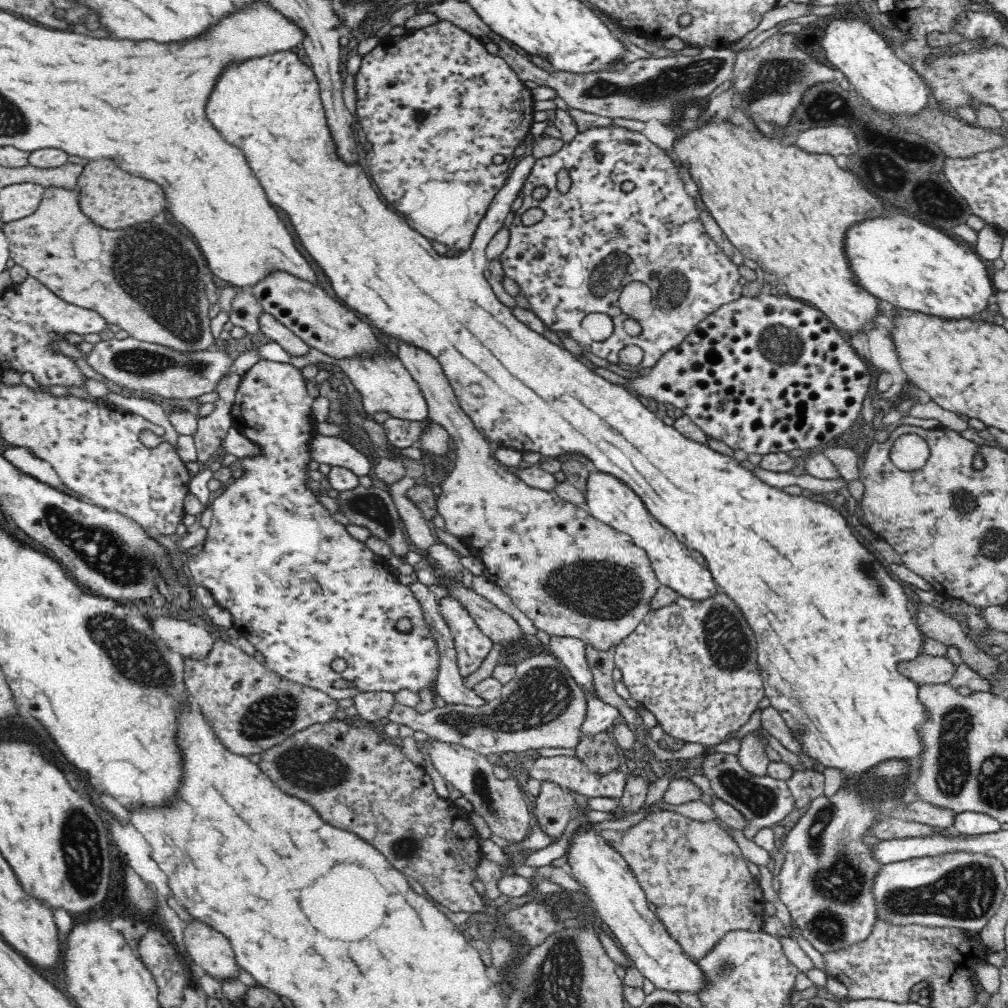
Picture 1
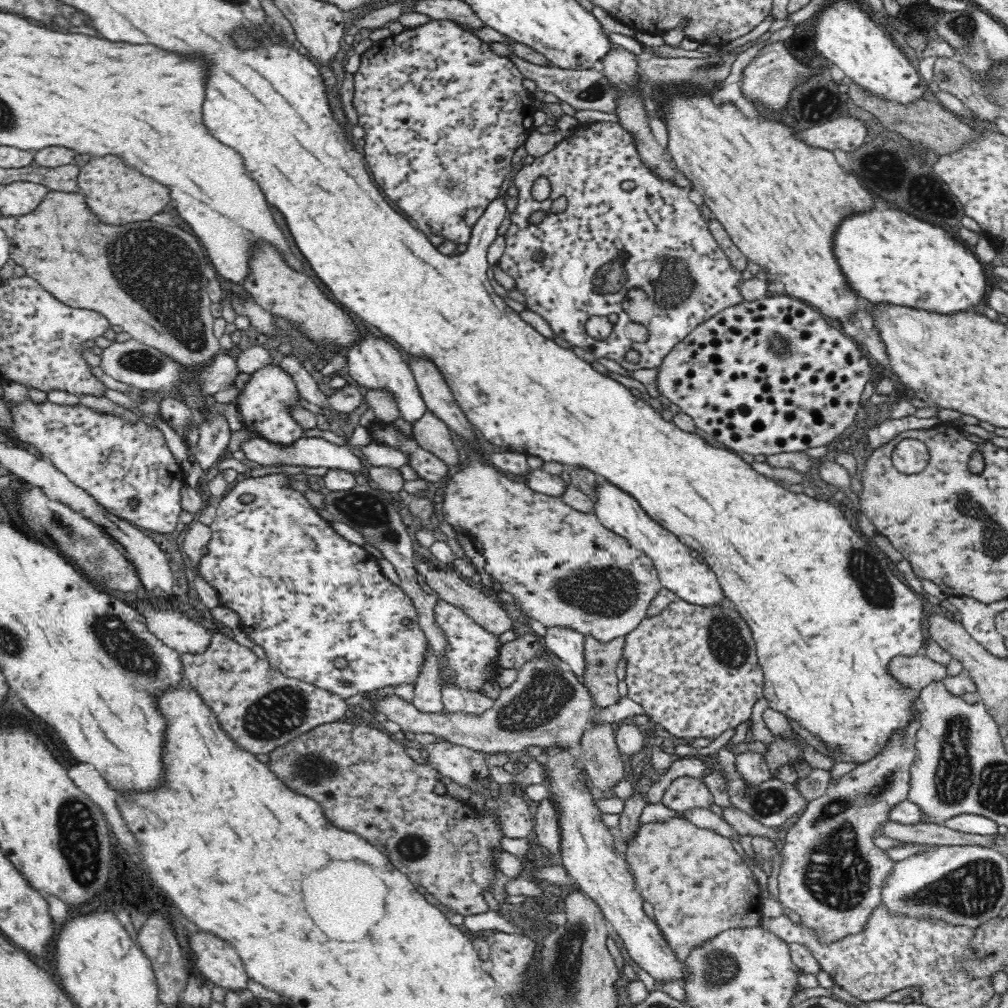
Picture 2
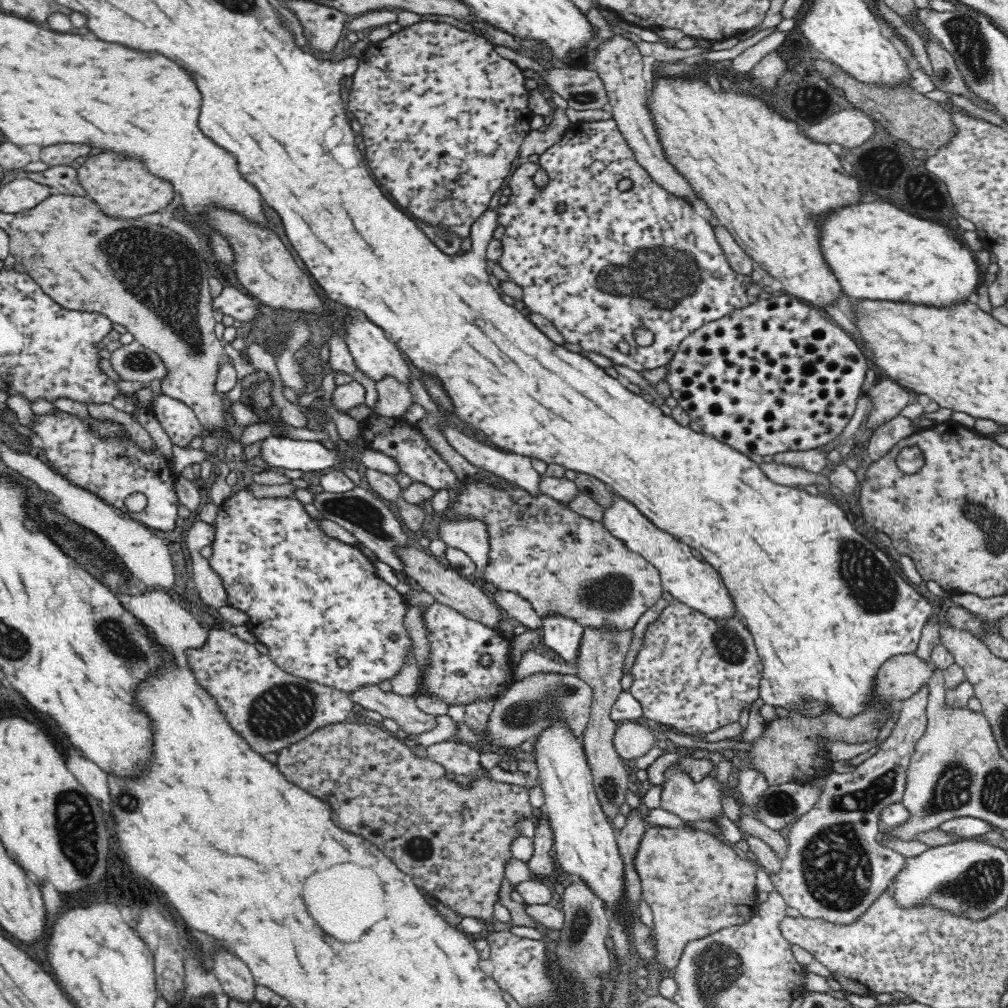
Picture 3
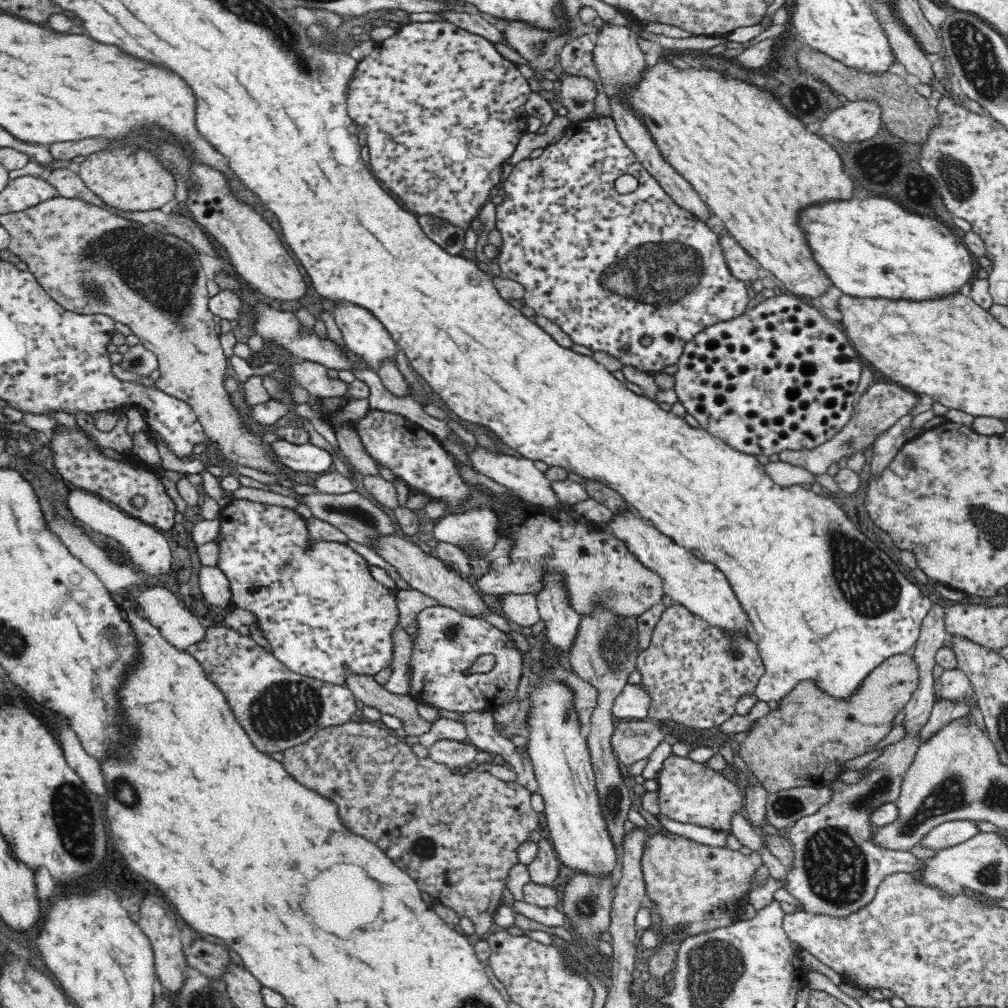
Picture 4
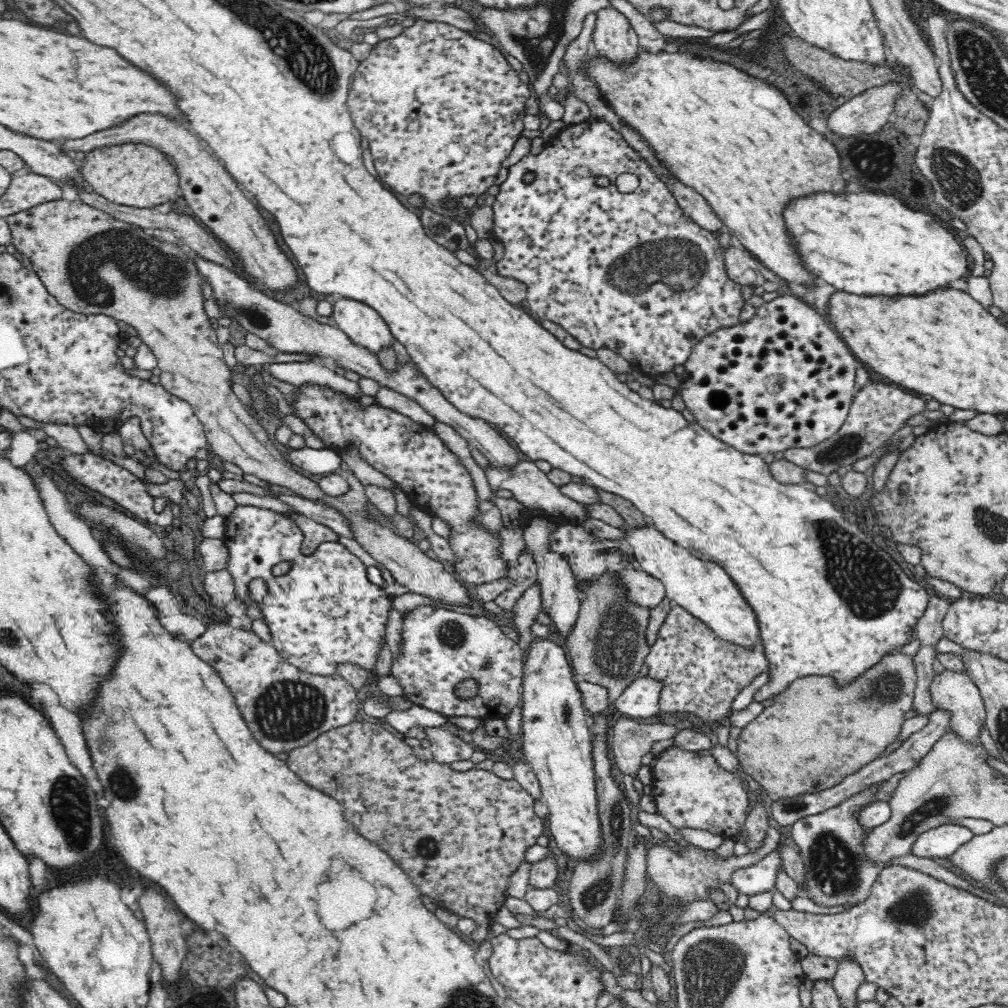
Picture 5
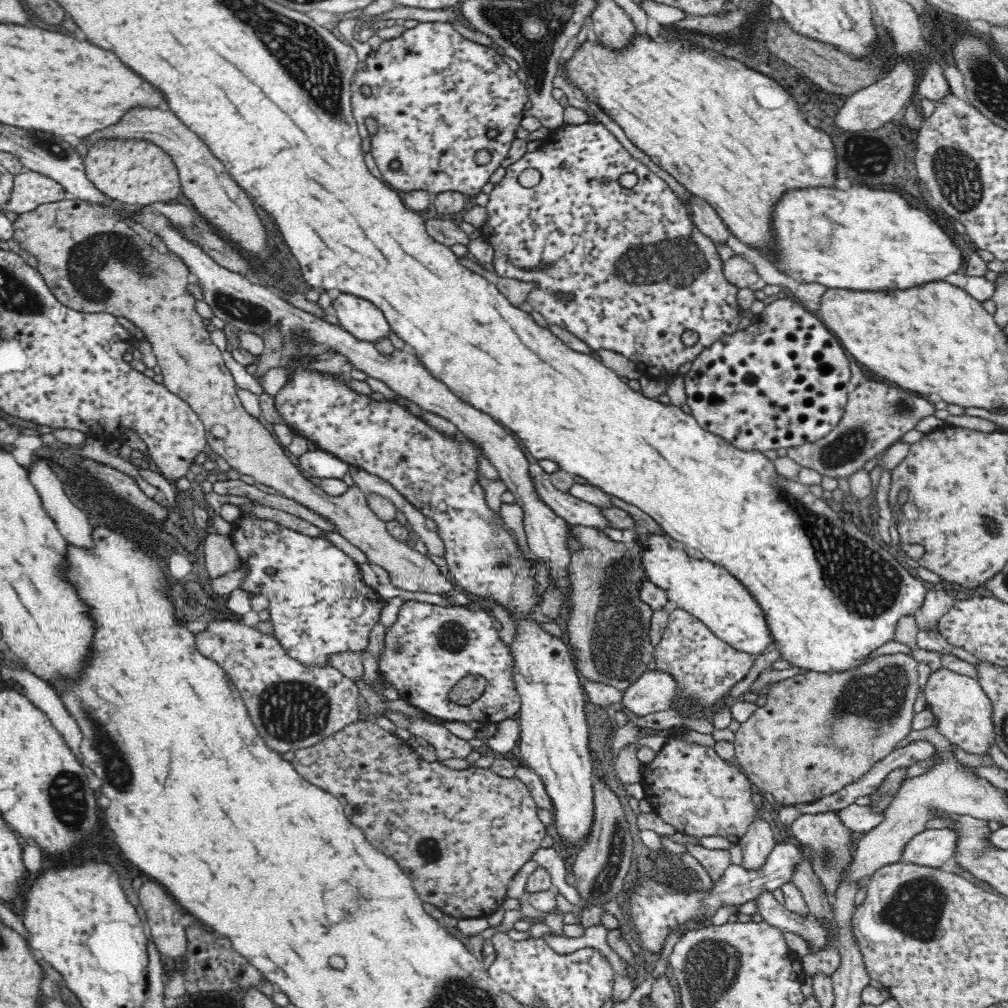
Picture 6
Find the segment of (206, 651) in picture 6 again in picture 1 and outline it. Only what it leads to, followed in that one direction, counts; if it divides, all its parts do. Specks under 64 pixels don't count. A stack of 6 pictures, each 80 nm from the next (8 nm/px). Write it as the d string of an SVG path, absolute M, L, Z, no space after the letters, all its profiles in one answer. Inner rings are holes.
M218 640L206 658L202 660L185 658L184 662L185 685L190 701L194 702L206 717L220 743L238 756L260 755L264 750L280 744L298 730L308 728L312 724L332 721L334 712L338 710L336 699L322 691L283 679L282 676L262 666L254 657L244 653L234 642Z

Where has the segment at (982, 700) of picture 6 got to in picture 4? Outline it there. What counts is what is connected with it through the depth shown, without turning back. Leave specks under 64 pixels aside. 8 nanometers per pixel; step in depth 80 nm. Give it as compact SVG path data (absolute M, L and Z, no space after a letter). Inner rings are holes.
M958 667L952 668L952 670L944 669L942 676L934 683L934 690L938 700L944 698L946 700L956 700L956 698L969 696L971 698L969 700L970 706L977 704L969 678Z

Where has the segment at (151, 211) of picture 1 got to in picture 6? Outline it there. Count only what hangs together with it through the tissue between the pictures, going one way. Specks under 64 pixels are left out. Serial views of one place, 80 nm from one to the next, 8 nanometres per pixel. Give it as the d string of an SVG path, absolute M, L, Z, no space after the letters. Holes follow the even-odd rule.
M100 140L88 148L83 163L86 176L96 189L124 205L167 203L181 192L179 172L172 157L144 140Z

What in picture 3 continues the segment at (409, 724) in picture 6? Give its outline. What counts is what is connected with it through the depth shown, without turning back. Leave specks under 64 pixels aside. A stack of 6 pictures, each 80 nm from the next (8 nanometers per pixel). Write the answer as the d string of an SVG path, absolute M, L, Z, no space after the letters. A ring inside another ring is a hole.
M456 740L444 741L430 747L426 747L426 750L428 751L427 759L442 765L442 767L444 767L444 771L452 772L452 774L458 775L459 777L467 777L471 774L472 778L478 778L479 776L477 773L483 769L480 762L483 751L466 743L458 742Z

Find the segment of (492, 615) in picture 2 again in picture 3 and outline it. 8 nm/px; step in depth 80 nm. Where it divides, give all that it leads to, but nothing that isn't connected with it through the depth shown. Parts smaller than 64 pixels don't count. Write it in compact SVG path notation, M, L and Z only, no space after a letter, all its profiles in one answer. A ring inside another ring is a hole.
M410 546L406 550L398 550L398 557L405 564L405 571L410 579L416 580L416 584L420 584L438 602L454 608L469 620L474 620L484 627L498 631L500 631L499 625L503 621L509 620L497 603L491 600L477 585L468 581L459 572L453 571L451 568L446 569L436 558Z

